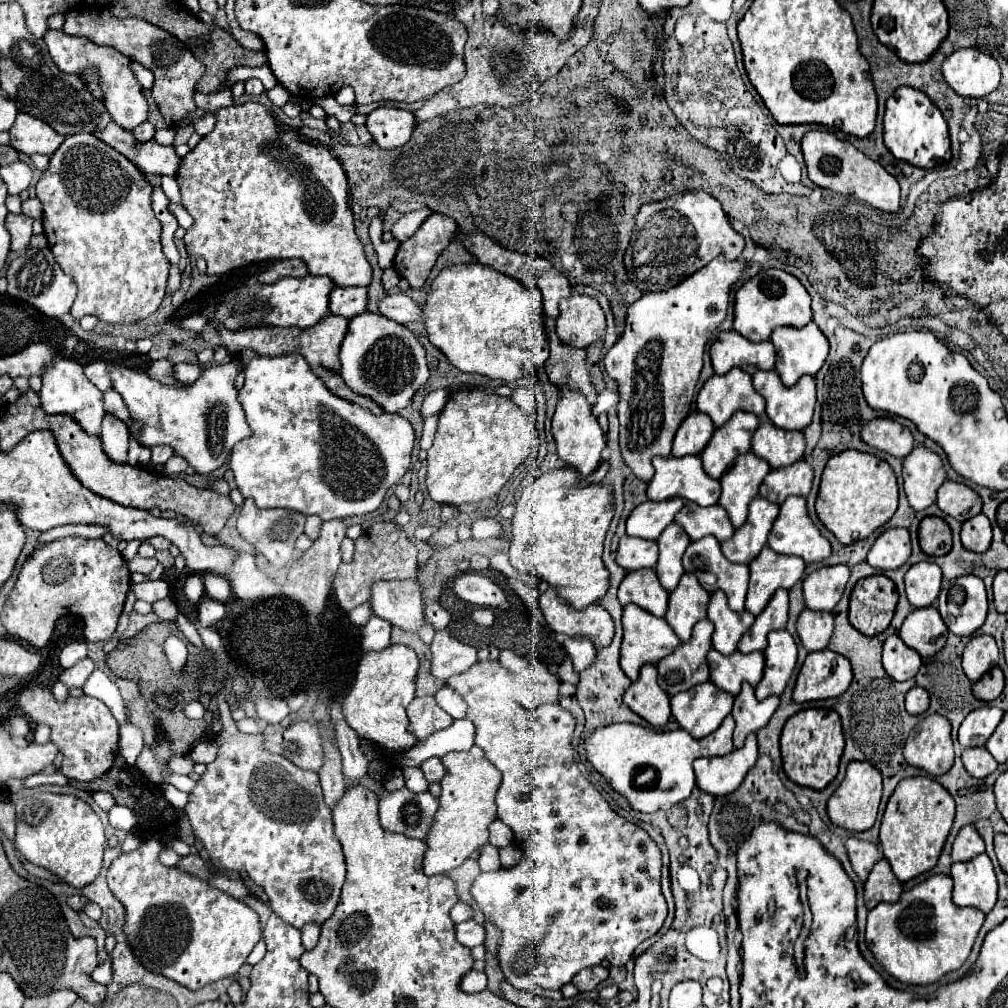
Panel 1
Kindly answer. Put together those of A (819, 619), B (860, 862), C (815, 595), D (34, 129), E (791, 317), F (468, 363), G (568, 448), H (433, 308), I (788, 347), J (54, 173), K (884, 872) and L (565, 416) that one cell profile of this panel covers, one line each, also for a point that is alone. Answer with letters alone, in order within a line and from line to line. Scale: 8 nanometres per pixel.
A
B
C
D
E
F H
G L
I
J
K

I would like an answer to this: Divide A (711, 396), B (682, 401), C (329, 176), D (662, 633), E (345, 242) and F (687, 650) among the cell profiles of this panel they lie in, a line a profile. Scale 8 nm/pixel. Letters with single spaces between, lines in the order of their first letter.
A
B
C E
D
F

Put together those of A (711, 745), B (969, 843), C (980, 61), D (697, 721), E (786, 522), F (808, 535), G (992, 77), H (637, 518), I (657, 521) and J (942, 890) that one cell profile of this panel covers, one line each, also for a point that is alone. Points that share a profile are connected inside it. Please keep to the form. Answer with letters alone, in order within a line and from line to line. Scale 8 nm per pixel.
A
B
C G
D
E F
H I
J

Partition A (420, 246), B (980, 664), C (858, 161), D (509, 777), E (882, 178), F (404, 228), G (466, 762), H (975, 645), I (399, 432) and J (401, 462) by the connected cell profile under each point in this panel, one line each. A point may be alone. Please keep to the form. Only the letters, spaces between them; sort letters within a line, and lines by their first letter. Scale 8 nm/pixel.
A
B H
C E
D
F
G
I J

